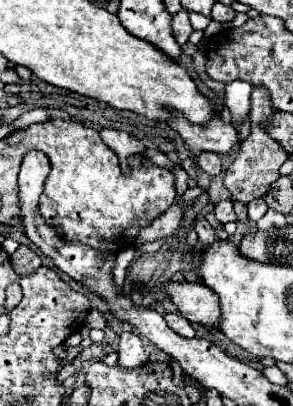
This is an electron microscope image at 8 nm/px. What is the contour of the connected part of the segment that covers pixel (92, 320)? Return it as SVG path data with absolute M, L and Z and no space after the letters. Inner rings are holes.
M96 309L90 310L87 314L87 318L85 318L85 324L89 326L89 328L105 328L105 318L101 316L101 313Z

